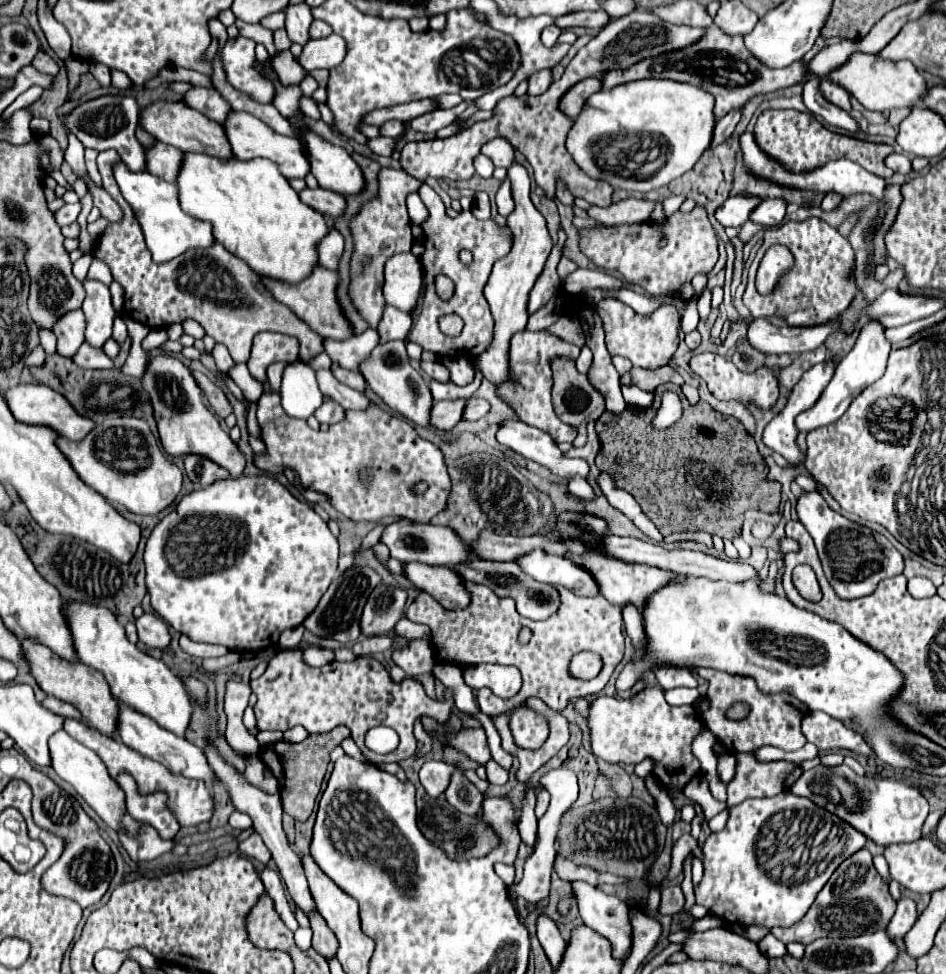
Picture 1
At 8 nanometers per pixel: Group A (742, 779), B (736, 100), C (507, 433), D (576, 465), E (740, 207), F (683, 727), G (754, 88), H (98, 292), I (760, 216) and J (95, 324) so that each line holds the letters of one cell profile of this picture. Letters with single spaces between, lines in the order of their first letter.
A
B G
C D
E
F
H J
I

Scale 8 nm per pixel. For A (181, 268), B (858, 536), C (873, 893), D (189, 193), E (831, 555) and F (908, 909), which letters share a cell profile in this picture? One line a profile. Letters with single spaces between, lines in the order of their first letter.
A
B E
C
D
F

